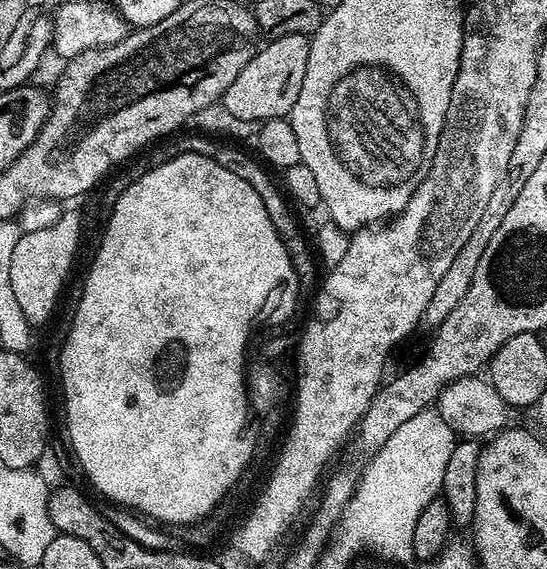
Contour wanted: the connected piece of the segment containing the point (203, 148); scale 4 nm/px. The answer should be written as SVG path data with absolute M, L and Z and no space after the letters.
M175 135L165 137L162 141L155 142L155 144L150 146L150 148L148 148L142 155L136 156L134 159L126 162L125 167L120 168L118 171L112 172L109 177L109 182L111 181L111 185L104 184L102 188L98 190L98 193L100 192L99 205L101 208L103 208L103 211L110 211L115 206L116 196L122 193L132 181L140 181L141 178L147 174L148 169L156 169L161 163L169 163L169 159L173 159L180 152L196 153L197 155L211 157L217 163L221 163L221 167L225 167L229 171L233 171L233 175L241 175L241 179L245 179L245 183L249 183L249 187L253 187L253 191L257 191L257 195L261 195L261 203L265 203L265 211L269 211L269 219L273 219L273 227L277 227L277 231L285 243L287 253L290 255L291 262L295 268L295 274L299 276L300 286L307 287L307 285L311 284L314 286L316 284L316 254L313 252L308 238L307 241L305 238L303 238L303 233L301 230L299 230L299 225L297 222L295 222L294 215L291 214L292 206L289 204L284 190L280 188L280 186L277 184L277 181L277 186L275 186L274 179L270 177L272 174L268 172L268 170L264 168L264 166L260 164L260 162L256 160L254 156L251 158L249 154L242 153L242 151L239 149L234 149L234 147L239 148L234 144L220 143L218 140L212 139L207 135L194 136L195 137L183 137L180 139L180 141L177 139L178 136Z

